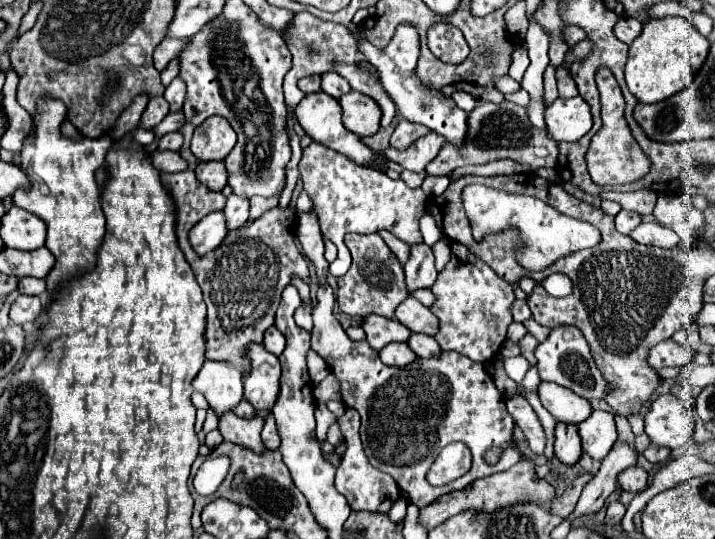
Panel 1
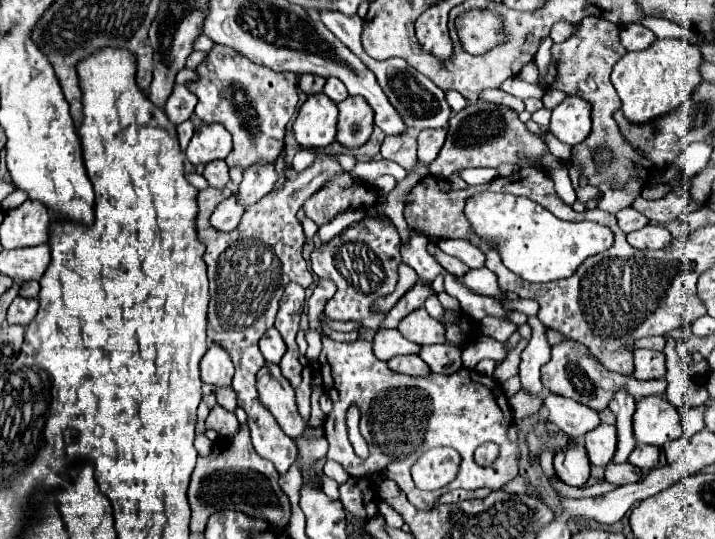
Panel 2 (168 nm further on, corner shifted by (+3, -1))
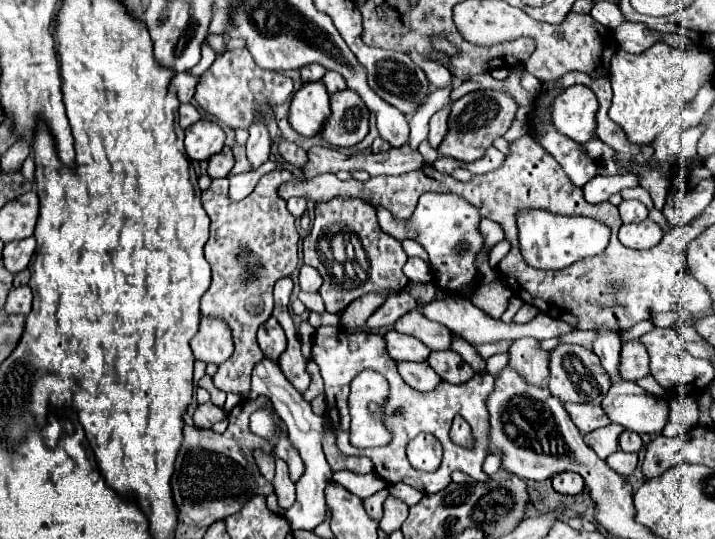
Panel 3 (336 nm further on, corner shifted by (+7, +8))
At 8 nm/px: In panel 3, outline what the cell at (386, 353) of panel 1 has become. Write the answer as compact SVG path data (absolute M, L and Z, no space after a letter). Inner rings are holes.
M398 363L402 379L416 391L432 391L440 383L440 377L432 373L432 367L428 363Z

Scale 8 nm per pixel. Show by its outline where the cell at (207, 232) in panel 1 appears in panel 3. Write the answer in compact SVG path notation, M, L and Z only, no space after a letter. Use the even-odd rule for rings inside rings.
M266 161L264 165L260 165L258 169L252 169L252 171L246 171L246 173L238 173L238 175L230 175L230 199L232 201L240 201L244 197L248 197L256 183L260 181L260 177L264 177L268 171L280 167L278 163L274 161Z

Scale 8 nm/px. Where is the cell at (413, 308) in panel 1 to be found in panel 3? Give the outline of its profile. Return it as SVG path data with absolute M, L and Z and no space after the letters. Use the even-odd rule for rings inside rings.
M412 309L404 317L400 317L400 321L396 321L394 327L398 333L420 339L432 351L444 351L444 349L450 349L452 345L452 331L442 323L426 319L424 315L418 313L418 309Z

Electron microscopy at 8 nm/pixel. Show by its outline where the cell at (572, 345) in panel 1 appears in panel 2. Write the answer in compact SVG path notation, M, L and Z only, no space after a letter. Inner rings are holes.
M562 340L560 344L552 346L552 358L548 364L542 366L540 372L542 372L544 388L548 388L554 394L572 398L572 400L576 400L592 410L604 410L618 390L628 392L636 400L640 400L644 396L662 396L666 390L664 378L636 380L634 376L622 376L622 374L604 370L604 366L600 366L600 362L590 354L590 350L574 340Z

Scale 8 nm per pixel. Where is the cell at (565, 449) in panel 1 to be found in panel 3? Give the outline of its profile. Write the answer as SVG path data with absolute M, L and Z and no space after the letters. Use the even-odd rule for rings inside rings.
M560 473L552 479L552 487L556 493L564 497L576 497L578 493L584 491L584 481L576 473Z

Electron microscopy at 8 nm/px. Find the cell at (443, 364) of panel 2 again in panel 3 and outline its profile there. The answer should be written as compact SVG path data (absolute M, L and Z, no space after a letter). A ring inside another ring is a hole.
M432 351L428 357L428 365L442 377L442 381L448 381L452 385L466 383L468 377L474 375L472 367L456 353L456 351Z

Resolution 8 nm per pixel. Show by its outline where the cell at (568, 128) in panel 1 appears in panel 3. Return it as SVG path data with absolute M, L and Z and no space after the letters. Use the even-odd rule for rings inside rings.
M584 85L564 89L564 93L552 103L552 121L556 129L576 143L586 143L594 137L596 113L598 99L592 89Z

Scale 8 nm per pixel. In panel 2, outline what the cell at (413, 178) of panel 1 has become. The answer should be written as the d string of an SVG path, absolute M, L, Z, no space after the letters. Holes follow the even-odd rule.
M408 132L386 136L384 142L382 142L382 152L380 154L382 154L382 158L398 162L402 168L406 168L406 172L410 172L418 164L416 138L410 136Z

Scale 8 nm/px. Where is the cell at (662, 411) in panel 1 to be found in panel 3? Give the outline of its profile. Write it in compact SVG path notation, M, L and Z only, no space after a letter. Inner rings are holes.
M630 381L614 383L602 401L602 409L612 423L638 435L660 433L668 421L668 403L644 393L640 385Z

